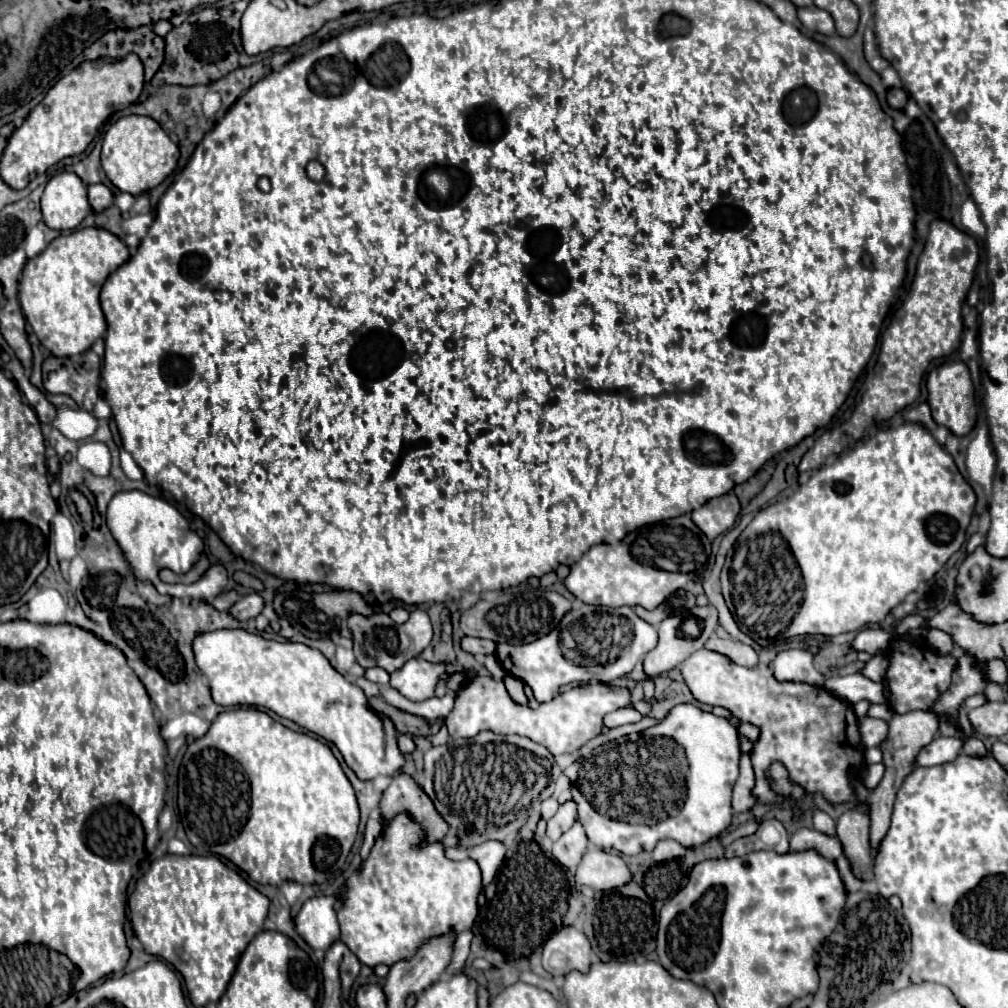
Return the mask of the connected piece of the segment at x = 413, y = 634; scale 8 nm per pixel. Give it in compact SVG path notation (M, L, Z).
M413 610L405 624L395 624L389 618L389 614L373 614L369 618L361 616L361 614L349 614L347 616L347 628L351 632L353 652L357 656L357 662L363 668L381 666L387 672L393 672L395 668L401 668L401 664L405 664L405 660L419 656L429 646L431 636L433 636L429 616L423 610Z

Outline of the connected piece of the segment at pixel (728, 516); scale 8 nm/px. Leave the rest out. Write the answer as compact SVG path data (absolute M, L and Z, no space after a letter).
M725 494L693 510L691 520L701 528L701 532L705 532L709 540L713 540L715 536L723 534L735 524L735 518L739 516L739 512L741 512L741 506L739 506L737 496Z

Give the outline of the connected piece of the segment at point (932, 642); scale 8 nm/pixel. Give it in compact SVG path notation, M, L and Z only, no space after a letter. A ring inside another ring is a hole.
M929 630L927 636L927 644L937 652L937 654L951 654L953 652L953 640L949 634L941 632L941 630Z

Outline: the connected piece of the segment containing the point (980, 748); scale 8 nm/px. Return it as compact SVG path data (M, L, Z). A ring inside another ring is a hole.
M967 738L967 740L965 740L963 752L965 752L967 756L975 756L975 758L985 758L985 756L987 756L987 748L983 746L981 740L975 740L975 738Z

